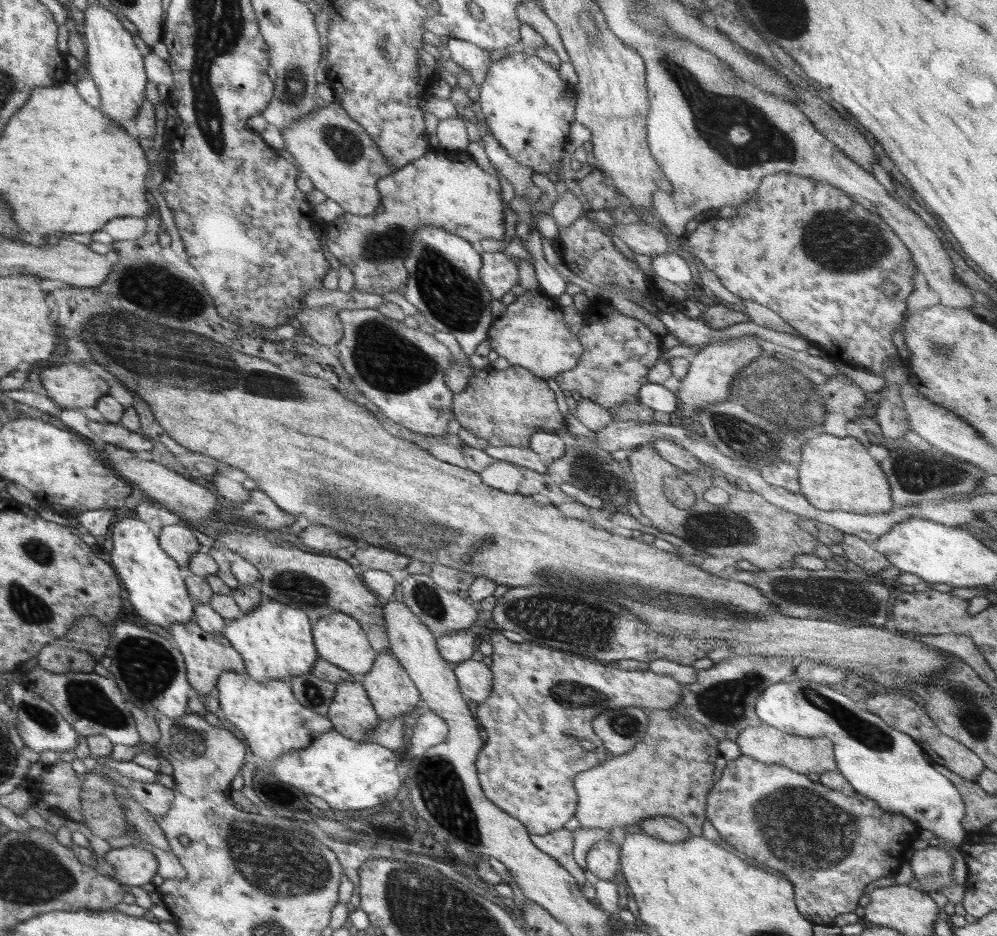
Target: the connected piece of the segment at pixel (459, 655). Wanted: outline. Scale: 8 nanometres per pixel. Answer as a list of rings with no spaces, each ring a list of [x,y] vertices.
[[[469,628],[441,636],[437,640],[440,656],[447,660],[453,668],[454,664],[460,664],[462,660],[471,658],[476,637],[476,633]]]

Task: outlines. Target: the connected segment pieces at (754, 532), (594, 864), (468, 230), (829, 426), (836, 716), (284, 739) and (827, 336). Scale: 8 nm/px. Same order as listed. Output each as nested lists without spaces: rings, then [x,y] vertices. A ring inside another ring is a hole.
[[[651,444],[642,445],[629,452],[626,460],[633,475],[635,500],[642,514],[652,521],[652,527],[688,540],[688,544],[696,544],[696,548],[704,548],[702,554],[705,556],[714,554],[735,560],[740,558],[755,564],[759,570],[769,570],[791,566],[797,556],[812,553],[816,546],[816,538],[798,528],[796,522],[799,517],[796,514],[770,504],[754,491],[743,492],[729,477],[717,477],[707,468],[684,472],[664,460]],[[666,477],[681,479],[692,488],[696,498],[691,508],[682,510],[667,501],[663,492],[663,479]],[[710,487],[726,491],[729,502],[722,505],[706,502],[702,495]]]
[[[602,840],[595,844],[586,856],[587,868],[598,879],[616,881],[615,874],[621,856],[621,847],[614,840]]]
[[[424,154],[420,158],[396,169],[392,174],[381,178],[377,182],[380,202],[383,212],[375,217],[358,216],[352,213],[344,213],[335,220],[322,222],[323,234],[326,236],[326,248],[332,256],[336,256],[340,264],[350,268],[354,275],[352,290],[371,292],[378,295],[386,292],[396,292],[399,288],[407,286],[407,273],[405,268],[406,255],[409,249],[406,241],[410,235],[421,226],[435,226],[443,228],[450,234],[461,236],[472,243],[475,239],[484,240],[493,238],[500,240],[505,237],[504,232],[504,203],[500,194],[500,183],[497,176],[486,173],[474,161],[454,162],[448,158],[448,154]]]
[[[827,413],[823,424],[823,429],[826,432],[812,437],[801,446],[801,463],[796,468],[799,475],[799,493],[802,493],[806,500],[818,510],[843,510],[856,514],[888,512],[894,506],[888,478],[880,464],[868,454],[867,448],[856,438],[847,436],[848,422],[844,414]]]
[[[803,678],[770,684],[757,698],[755,714],[759,721],[786,734],[830,739],[838,771],[855,792],[872,796],[884,812],[906,816],[919,830],[933,832],[937,839],[963,843],[968,834],[961,826],[966,806],[956,786],[923,757],[923,750],[911,736],[858,707],[840,690]]]
[[[228,670],[220,675],[216,687],[216,695],[226,720],[242,732],[247,747],[252,754],[262,758],[267,769],[283,754],[306,748],[315,738],[334,727],[328,716],[304,708],[294,698],[290,685],[290,677],[259,682],[246,671],[240,673]]]
[[[777,172],[765,176],[759,184],[756,198],[750,200],[744,206],[736,208],[738,216],[728,219],[704,219],[700,218],[700,223],[696,230],[688,235],[685,235],[688,244],[687,249],[693,256],[696,256],[700,262],[708,270],[712,270],[720,282],[732,294],[745,300],[752,300],[767,306],[783,318],[794,330],[804,335],[803,339],[807,340],[812,345],[818,347],[823,355],[832,362],[840,362],[845,365],[850,365],[853,368],[862,368],[862,370],[882,377],[884,371],[890,367],[890,359],[896,357],[899,353],[892,341],[892,333],[902,326],[907,314],[907,298],[915,289],[913,278],[916,274],[917,267],[911,257],[911,252],[906,248],[906,245],[896,236],[896,233],[885,223],[883,217],[879,213],[872,213],[868,209],[858,205],[848,193],[840,191],[840,188],[832,186],[830,183],[819,181],[810,177],[794,174],[792,172]],[[892,282],[898,286],[898,290],[893,295],[886,295],[880,290],[882,284]]]

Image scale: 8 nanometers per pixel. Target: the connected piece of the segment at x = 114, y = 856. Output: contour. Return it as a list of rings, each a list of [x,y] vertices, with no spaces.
[[[130,846],[106,852],[104,860],[114,870],[113,880],[129,887],[142,887],[151,882],[159,868],[159,860],[152,850]]]

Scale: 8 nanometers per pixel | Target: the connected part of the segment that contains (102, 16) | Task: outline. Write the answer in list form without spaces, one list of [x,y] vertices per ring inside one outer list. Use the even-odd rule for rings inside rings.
[[[88,4],[83,13],[85,22],[80,31],[88,54],[85,64],[90,78],[98,87],[101,102],[99,108],[115,121],[115,124],[123,126],[125,120],[136,118],[144,101],[144,88],[147,88],[148,80],[144,74],[142,56],[134,46],[130,32],[124,30],[116,16],[110,14],[101,4],[98,6]]]

